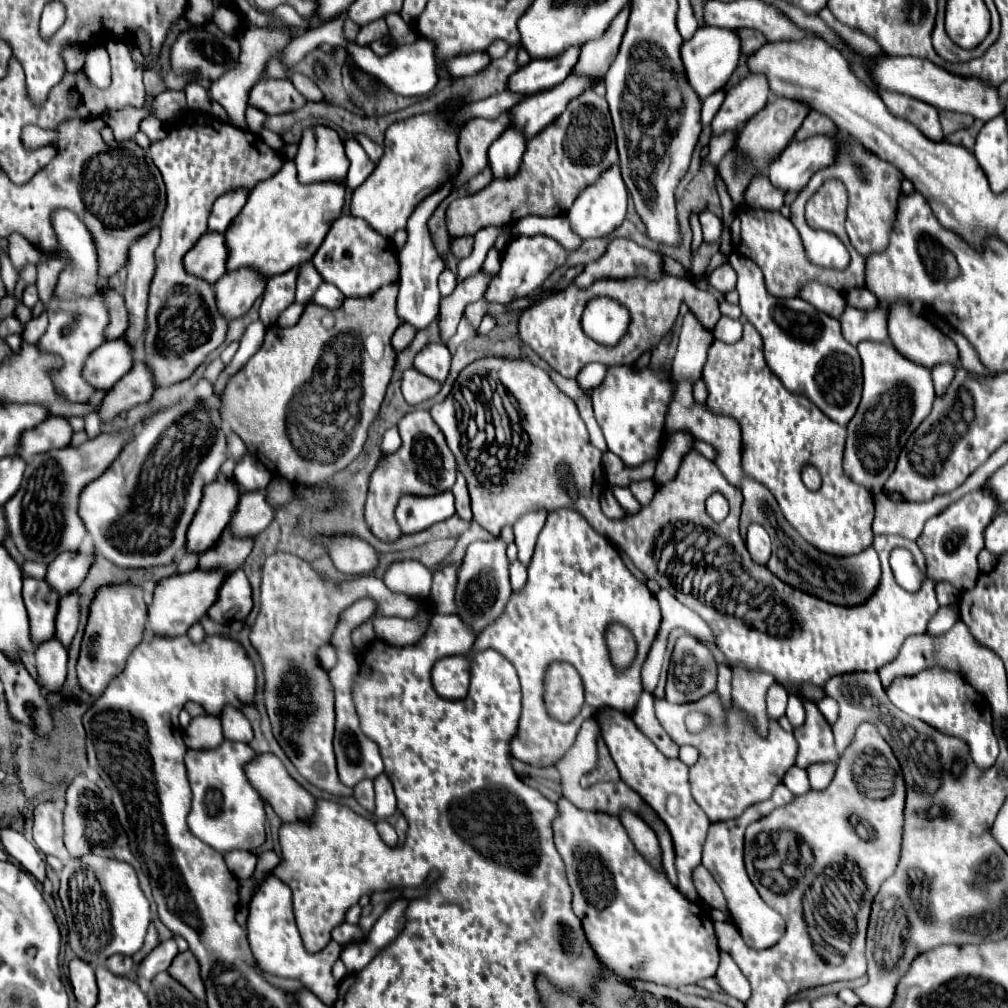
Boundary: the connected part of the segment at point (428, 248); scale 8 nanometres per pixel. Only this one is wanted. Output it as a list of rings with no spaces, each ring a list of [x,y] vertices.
[[[451,181],[445,183],[439,191],[435,191],[433,195],[429,195],[417,209],[415,213],[409,217],[407,221],[407,245],[399,251],[399,261],[401,261],[401,285],[399,285],[399,297],[397,297],[397,315],[403,323],[413,325],[417,331],[427,329],[431,325],[431,321],[439,315],[439,301],[441,301],[441,293],[437,287],[437,279],[441,275],[441,271],[445,269],[443,259],[439,257],[439,253],[433,247],[431,235],[427,231],[427,219],[431,217],[431,213],[435,211],[435,207],[449,195],[451,191]]]

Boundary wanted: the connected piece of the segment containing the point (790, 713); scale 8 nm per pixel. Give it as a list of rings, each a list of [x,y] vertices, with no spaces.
[[[795,693],[789,695],[787,717],[789,717],[789,721],[791,721],[793,727],[799,727],[799,725],[805,721],[805,707],[803,707],[803,701],[801,701]]]

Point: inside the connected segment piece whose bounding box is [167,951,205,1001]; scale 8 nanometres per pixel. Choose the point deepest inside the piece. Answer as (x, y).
(184, 968)

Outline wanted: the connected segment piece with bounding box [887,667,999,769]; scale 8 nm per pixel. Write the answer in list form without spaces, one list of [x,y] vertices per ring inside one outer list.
[[[929,667],[921,671],[921,675],[893,679],[893,685],[887,687],[887,697],[903,713],[925,721],[945,735],[961,737],[969,745],[973,763],[977,767],[989,769],[995,763],[999,755],[999,745],[991,725],[991,705],[983,693],[979,693],[973,685],[965,681],[961,673],[947,671],[943,667]]]

